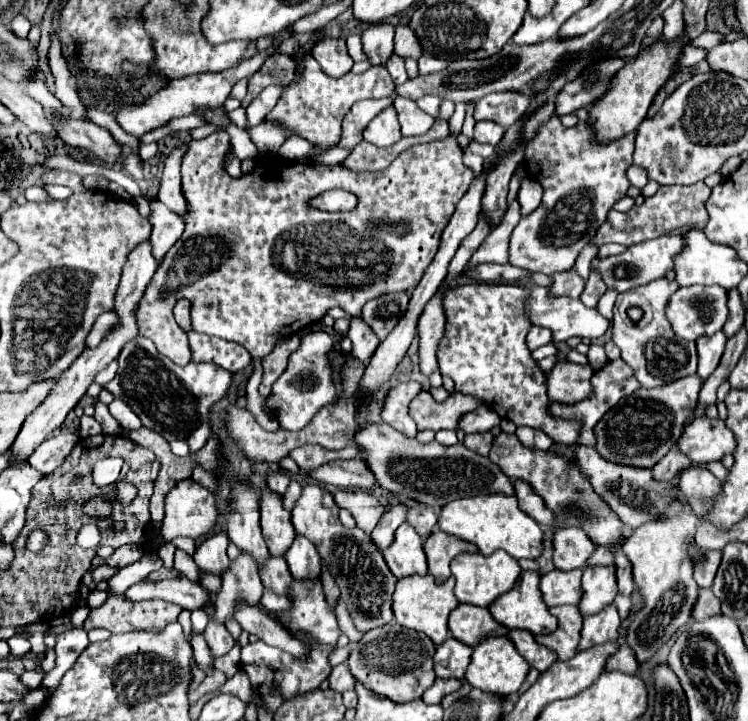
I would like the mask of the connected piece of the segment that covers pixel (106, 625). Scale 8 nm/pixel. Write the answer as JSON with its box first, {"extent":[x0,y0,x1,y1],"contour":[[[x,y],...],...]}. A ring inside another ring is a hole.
{"extent":[84,595,180,633],"contour":[[[110,595],[102,607],[90,611],[84,621],[84,629],[106,629],[110,633],[130,631],[162,631],[168,623],[174,623],[180,615],[180,607],[162,599],[132,603],[122,595]]]}

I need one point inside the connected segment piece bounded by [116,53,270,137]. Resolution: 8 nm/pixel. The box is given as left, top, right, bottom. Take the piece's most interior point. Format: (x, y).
(181, 97)

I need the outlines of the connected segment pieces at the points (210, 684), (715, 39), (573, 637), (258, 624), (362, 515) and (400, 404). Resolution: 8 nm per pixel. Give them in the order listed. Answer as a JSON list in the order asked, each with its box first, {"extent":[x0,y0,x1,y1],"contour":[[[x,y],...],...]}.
[{"extent":[190,669,226,703],"contour":[[[214,669],[210,673],[210,677],[206,677],[206,681],[194,691],[194,697],[190,697],[190,703],[196,703],[198,699],[202,699],[204,695],[208,695],[212,691],[218,691],[224,683],[226,683],[226,675],[222,671],[218,671],[218,669]]]},{"extent":[692,31,724,49],"contour":[[[706,31],[706,33],[702,33],[700,37],[696,37],[694,41],[692,41],[692,45],[696,45],[696,47],[702,47],[702,49],[712,49],[714,45],[720,45],[720,43],[724,43],[724,35],[722,33],[718,33],[718,31]]]},{"extent":[536,605,582,661],"contour":[[[574,605],[550,607],[550,613],[558,619],[558,629],[548,635],[538,635],[536,641],[556,651],[558,661],[568,661],[576,655],[576,647],[580,643],[582,615],[578,613],[578,607]]]},{"extent":[234,605,306,657],"contour":[[[240,605],[240,609],[234,613],[234,619],[240,623],[240,627],[250,633],[256,635],[258,639],[262,639],[266,645],[274,645],[286,653],[290,653],[292,657],[302,657],[302,653],[306,653],[306,649],[302,649],[302,643],[294,637],[290,637],[290,633],[286,633],[284,627],[280,627],[264,609],[260,609],[258,605]]]},{"extent":[334,491,384,533],"contour":[[[334,491],[334,501],[348,509],[356,521],[356,525],[360,529],[364,529],[366,533],[372,533],[374,527],[378,525],[382,513],[384,513],[384,505],[380,505],[380,501],[364,491]]]},{"extent":[382,381,422,437],"contour":[[[408,381],[402,383],[398,387],[394,387],[384,403],[384,411],[382,411],[382,419],[392,425],[394,429],[398,429],[400,433],[414,437],[416,435],[416,425],[414,419],[408,415],[408,405],[410,401],[422,391],[422,383],[418,381]]]}]

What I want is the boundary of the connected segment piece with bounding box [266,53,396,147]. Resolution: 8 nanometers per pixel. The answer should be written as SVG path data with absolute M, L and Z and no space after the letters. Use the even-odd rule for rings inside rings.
M304 53L302 57L292 55L292 61L296 65L302 67L300 71L300 79L290 83L280 101L276 103L276 107L268 113L266 119L270 121L280 121L282 125L286 125L290 131L294 131L296 135L316 143L316 145L336 145L340 139L340 125L344 119L344 113L360 99L380 99L386 95L394 95L394 81L390 77L390 73L386 71L386 67L370 67L364 73L346 73L338 79L328 77L320 65L316 63L316 59L310 53Z

